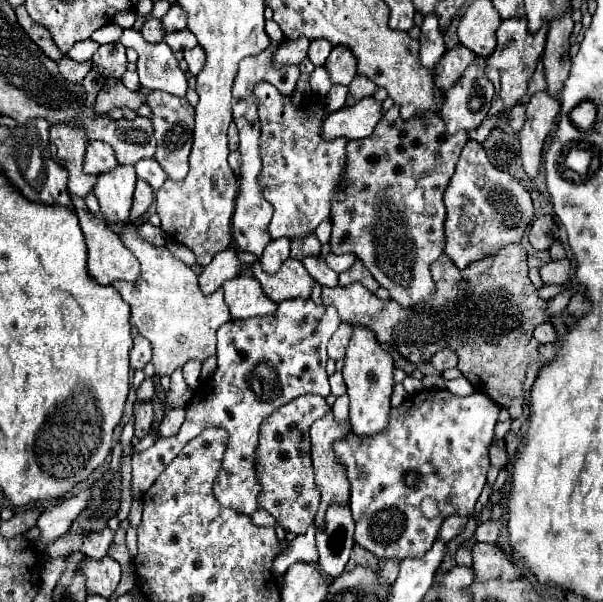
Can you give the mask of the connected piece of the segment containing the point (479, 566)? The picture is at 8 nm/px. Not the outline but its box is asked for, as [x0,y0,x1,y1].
[473,544,521,582]

